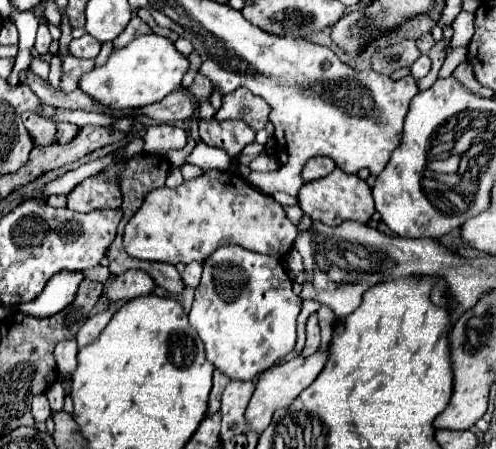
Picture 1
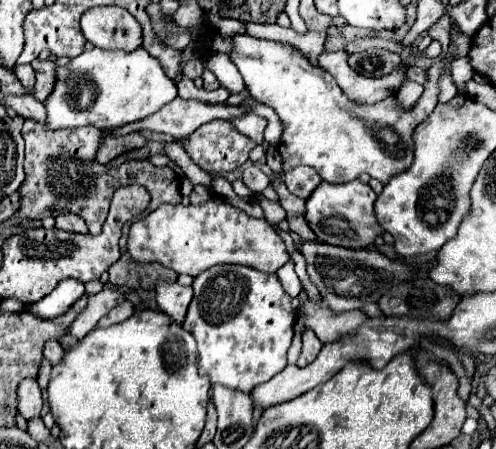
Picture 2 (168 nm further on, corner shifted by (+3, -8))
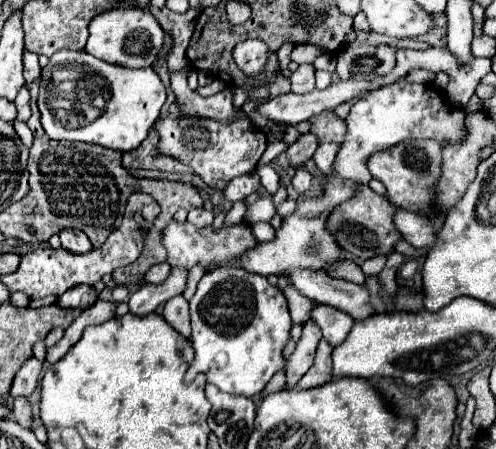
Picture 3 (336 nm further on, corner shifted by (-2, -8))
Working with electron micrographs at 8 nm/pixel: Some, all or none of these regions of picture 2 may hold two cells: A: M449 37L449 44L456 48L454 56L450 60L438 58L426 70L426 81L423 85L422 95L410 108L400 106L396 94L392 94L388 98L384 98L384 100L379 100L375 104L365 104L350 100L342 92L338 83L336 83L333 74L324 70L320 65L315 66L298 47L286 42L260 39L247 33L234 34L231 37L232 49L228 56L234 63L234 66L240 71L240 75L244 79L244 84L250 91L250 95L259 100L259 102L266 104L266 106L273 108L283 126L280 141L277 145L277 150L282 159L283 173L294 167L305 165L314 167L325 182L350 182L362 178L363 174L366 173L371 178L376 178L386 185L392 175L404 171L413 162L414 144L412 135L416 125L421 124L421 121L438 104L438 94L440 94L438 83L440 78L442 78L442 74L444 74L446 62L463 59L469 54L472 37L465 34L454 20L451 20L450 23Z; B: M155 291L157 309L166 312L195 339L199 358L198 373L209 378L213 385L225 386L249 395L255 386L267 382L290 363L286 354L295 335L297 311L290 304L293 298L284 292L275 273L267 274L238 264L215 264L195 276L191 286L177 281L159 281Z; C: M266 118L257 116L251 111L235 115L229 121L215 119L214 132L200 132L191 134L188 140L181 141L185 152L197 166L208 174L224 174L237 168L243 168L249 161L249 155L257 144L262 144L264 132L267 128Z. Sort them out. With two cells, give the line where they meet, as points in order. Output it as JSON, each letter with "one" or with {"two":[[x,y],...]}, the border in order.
{"A":"one","B":{"two":[[191,286],[193,290],[191,300],[180,324]]},"C":{"two":[[229,120],[234,127],[247,135],[256,145]]}}

